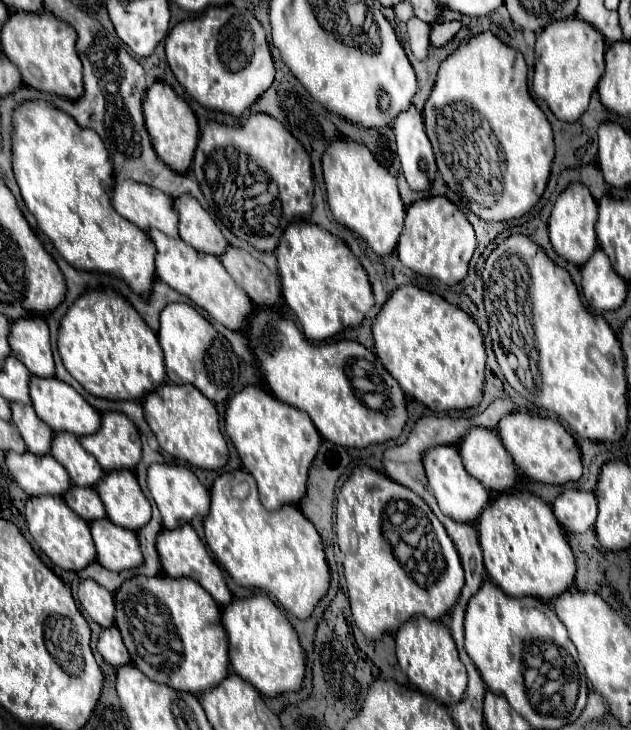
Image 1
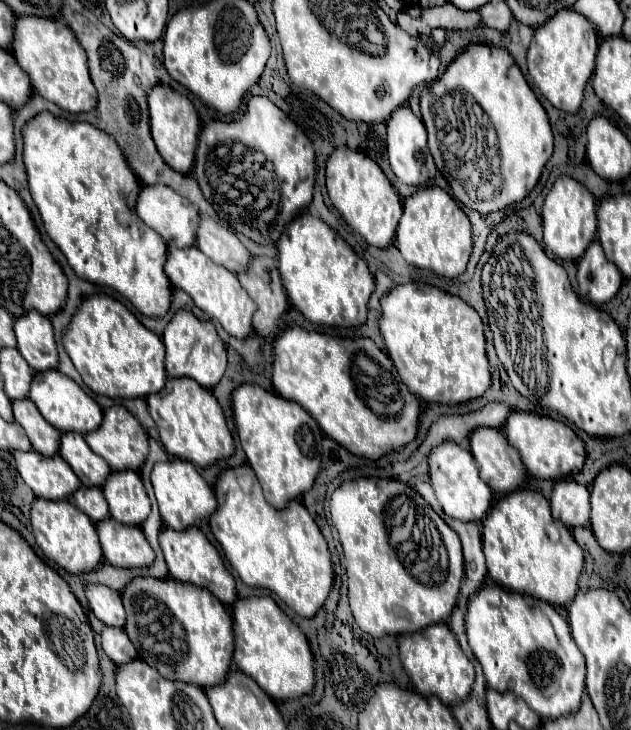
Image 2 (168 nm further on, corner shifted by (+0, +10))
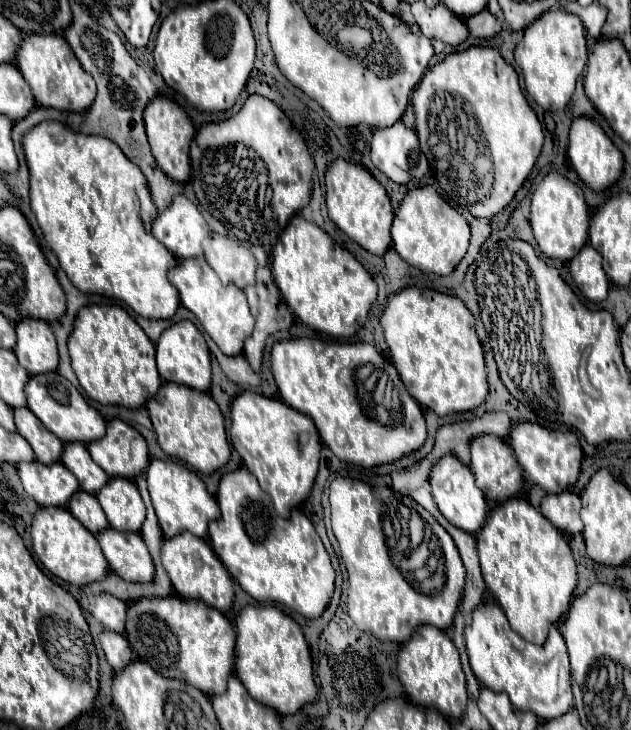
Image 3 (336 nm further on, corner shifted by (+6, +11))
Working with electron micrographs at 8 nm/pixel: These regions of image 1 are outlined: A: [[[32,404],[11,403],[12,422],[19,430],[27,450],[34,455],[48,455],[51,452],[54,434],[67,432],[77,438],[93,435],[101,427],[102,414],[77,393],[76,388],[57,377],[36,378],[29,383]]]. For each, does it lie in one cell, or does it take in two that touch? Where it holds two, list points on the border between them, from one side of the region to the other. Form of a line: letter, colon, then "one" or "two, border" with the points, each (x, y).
A: two, border (32, 404), (34, 412), (54, 433)

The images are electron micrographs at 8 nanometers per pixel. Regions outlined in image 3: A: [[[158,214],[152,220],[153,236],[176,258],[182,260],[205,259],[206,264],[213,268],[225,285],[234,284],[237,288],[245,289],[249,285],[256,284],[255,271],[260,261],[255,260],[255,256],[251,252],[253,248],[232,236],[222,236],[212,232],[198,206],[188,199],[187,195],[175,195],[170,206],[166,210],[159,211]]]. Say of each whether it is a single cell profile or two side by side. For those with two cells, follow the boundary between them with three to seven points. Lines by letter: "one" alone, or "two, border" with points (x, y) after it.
A: two, border (213, 232), (203, 245), (204, 258)

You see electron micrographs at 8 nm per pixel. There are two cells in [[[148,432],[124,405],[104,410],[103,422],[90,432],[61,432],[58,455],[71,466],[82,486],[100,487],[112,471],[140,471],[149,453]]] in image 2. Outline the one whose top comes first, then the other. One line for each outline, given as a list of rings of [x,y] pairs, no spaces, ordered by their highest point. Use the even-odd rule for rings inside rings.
[[[114,405],[104,410],[103,422],[98,429],[84,432],[83,437],[91,451],[102,457],[112,471],[132,469],[139,472],[149,453],[148,432],[124,405]]]
[[[61,432],[58,455],[71,466],[82,486],[102,488],[112,472],[106,461],[91,451],[82,432]]]

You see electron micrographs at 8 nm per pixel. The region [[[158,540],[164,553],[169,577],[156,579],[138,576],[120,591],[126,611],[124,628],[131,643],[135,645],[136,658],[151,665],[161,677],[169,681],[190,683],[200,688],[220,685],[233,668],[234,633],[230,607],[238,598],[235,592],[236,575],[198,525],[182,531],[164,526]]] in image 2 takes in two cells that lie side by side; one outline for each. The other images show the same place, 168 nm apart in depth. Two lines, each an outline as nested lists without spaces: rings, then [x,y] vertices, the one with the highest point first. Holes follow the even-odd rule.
[[[164,526],[158,536],[160,547],[164,553],[165,562],[168,568],[168,576],[184,584],[197,585],[213,593],[219,601],[231,607],[238,598],[235,592],[235,573],[229,569],[227,561],[221,558],[219,551],[212,545],[205,534],[198,528],[192,526],[187,530],[178,531]]]
[[[138,576],[120,591],[120,596],[126,611],[125,632],[135,645],[136,658],[151,665],[169,681],[190,683],[200,688],[210,688],[225,681],[233,668],[233,620],[230,607],[223,605],[213,593],[170,577],[156,579]]]

